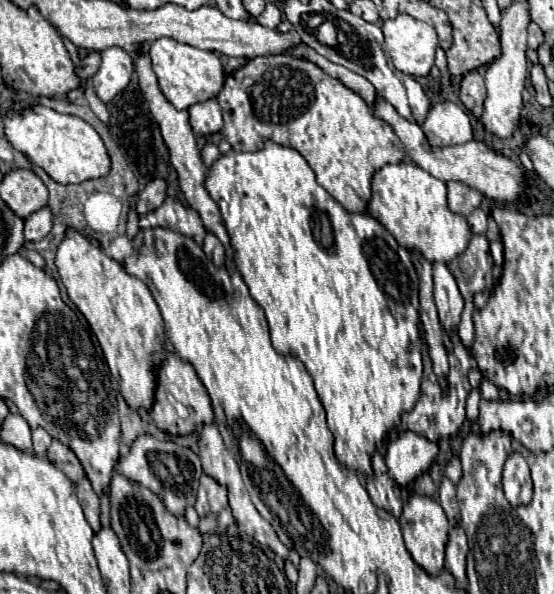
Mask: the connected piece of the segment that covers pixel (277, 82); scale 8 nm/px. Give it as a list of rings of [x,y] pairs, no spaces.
[[[270,54],[248,60],[226,78],[224,90],[218,94],[218,104],[224,112],[222,138],[236,152],[256,152],[264,148],[266,140],[298,150],[314,170],[318,184],[326,188],[328,194],[334,196],[348,212],[366,212],[372,174],[384,164],[402,162],[406,156],[404,144],[394,134],[392,126],[378,118],[356,92],[340,84],[336,78],[324,74],[320,68],[316,68],[316,64],[294,56]]]

